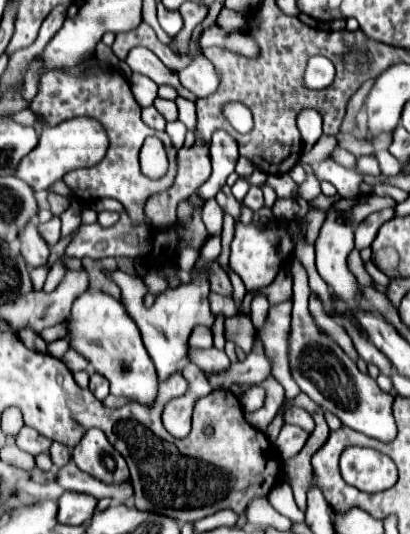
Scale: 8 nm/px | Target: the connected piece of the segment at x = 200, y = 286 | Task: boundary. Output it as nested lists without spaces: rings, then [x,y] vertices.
[[[191,269],[191,281],[189,283],[181,283],[179,287],[167,287],[165,291],[155,295],[155,303],[151,307],[145,307],[145,295],[147,295],[147,287],[139,277],[127,275],[123,271],[113,271],[111,279],[119,285],[121,289],[121,301],[125,311],[129,313],[129,317],[137,323],[145,349],[149,351],[155,367],[157,367],[157,375],[161,381],[165,381],[169,375],[173,375],[175,371],[179,371],[179,365],[185,361],[185,353],[187,353],[187,339],[189,333],[193,331],[195,325],[207,325],[211,327],[215,321],[215,315],[209,309],[209,271],[205,269]]]

